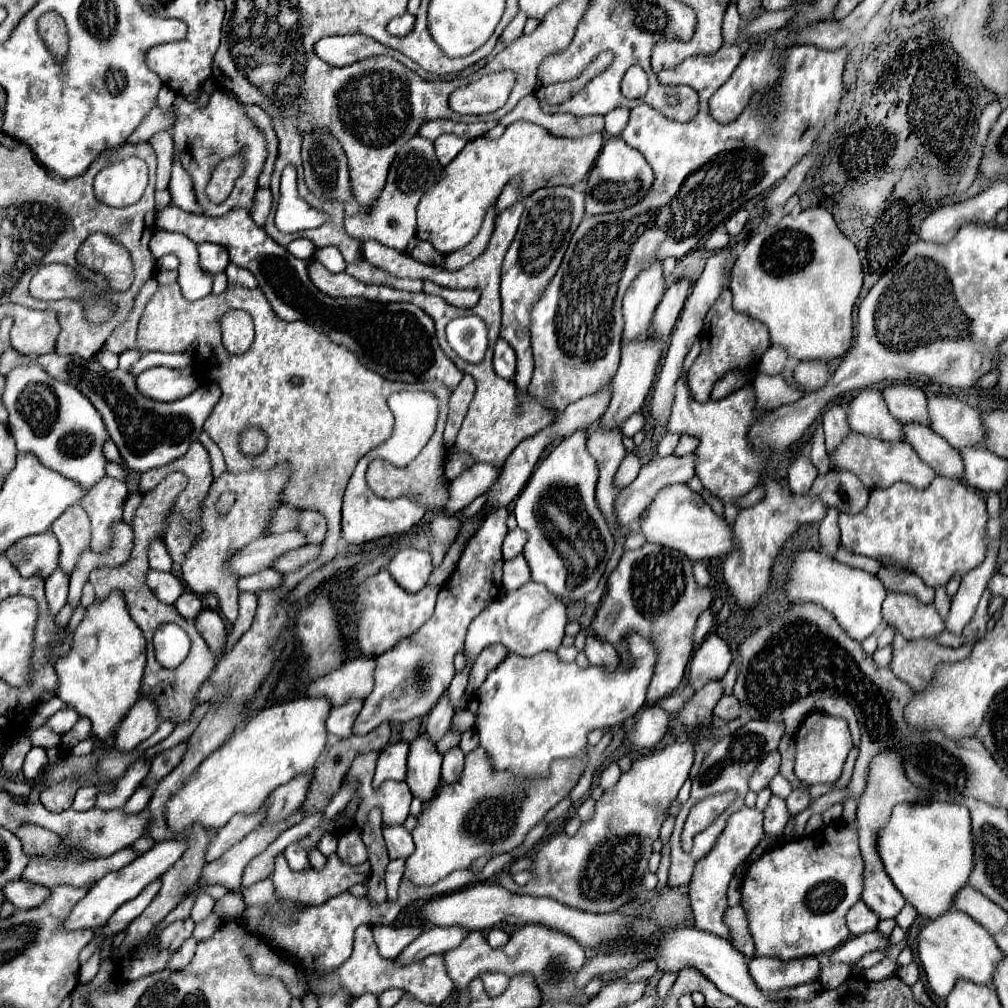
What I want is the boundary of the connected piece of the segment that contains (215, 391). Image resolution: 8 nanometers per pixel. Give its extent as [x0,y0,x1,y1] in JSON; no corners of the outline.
[39,353,221,473]

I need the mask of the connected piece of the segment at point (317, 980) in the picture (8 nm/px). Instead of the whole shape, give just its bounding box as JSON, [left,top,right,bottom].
[297,925,455,1005]

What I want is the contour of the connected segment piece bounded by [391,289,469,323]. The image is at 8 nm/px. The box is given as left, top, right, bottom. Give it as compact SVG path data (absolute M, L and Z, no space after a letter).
M395 289L395 301L401 302L409 301L409 303L415 303L417 307L421 307L427 315L433 317L433 321L445 321L449 323L451 319L455 317L461 317L461 315L469 315L467 311L469 309L457 309L453 305L447 305L441 297L433 297L433 295L425 295L425 293L407 293L407 291L401 291Z

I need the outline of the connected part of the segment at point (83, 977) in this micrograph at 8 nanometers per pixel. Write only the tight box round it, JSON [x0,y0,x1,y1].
[79,947,101,984]

